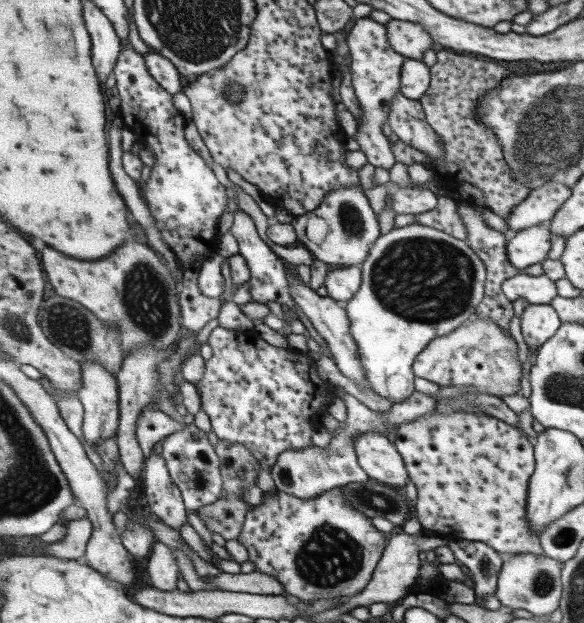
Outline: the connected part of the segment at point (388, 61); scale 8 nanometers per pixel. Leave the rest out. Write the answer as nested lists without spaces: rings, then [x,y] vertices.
[[[371,18],[356,20],[347,35],[346,43],[351,56],[352,84],[363,108],[363,119],[358,122],[355,139],[365,153],[368,163],[390,171],[397,161],[391,143],[384,133],[384,127],[385,122],[389,121],[391,101],[397,92],[401,92],[401,70],[407,58],[391,47],[387,25],[377,23]]]

